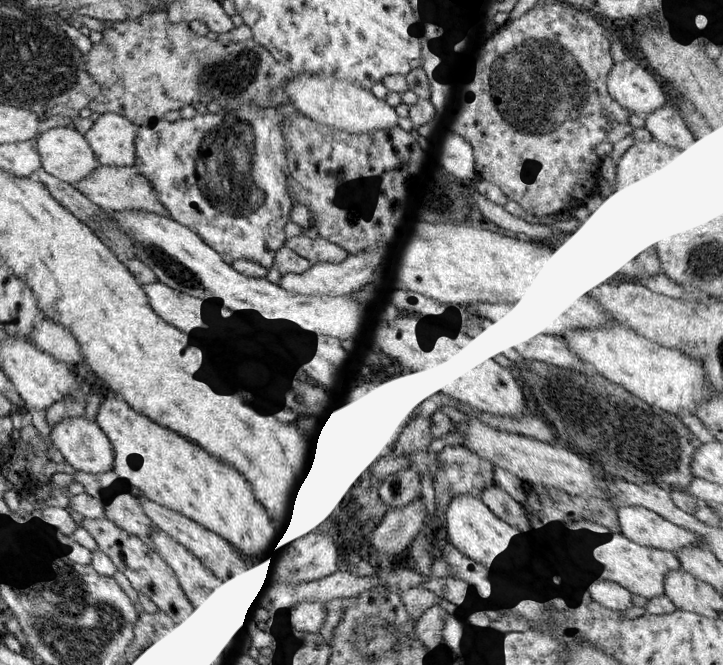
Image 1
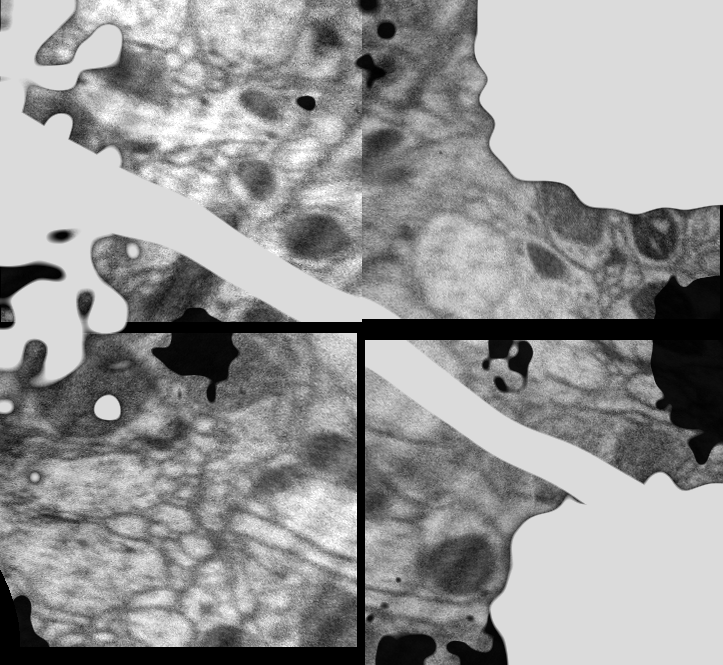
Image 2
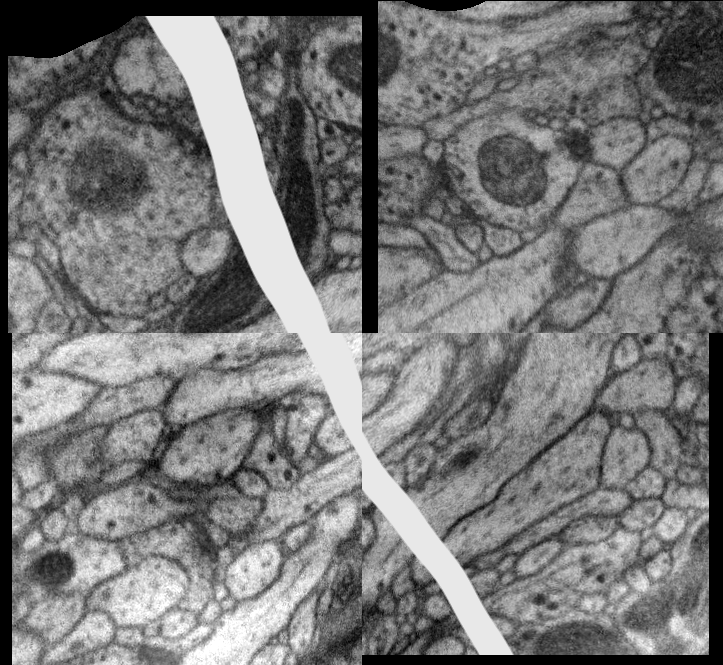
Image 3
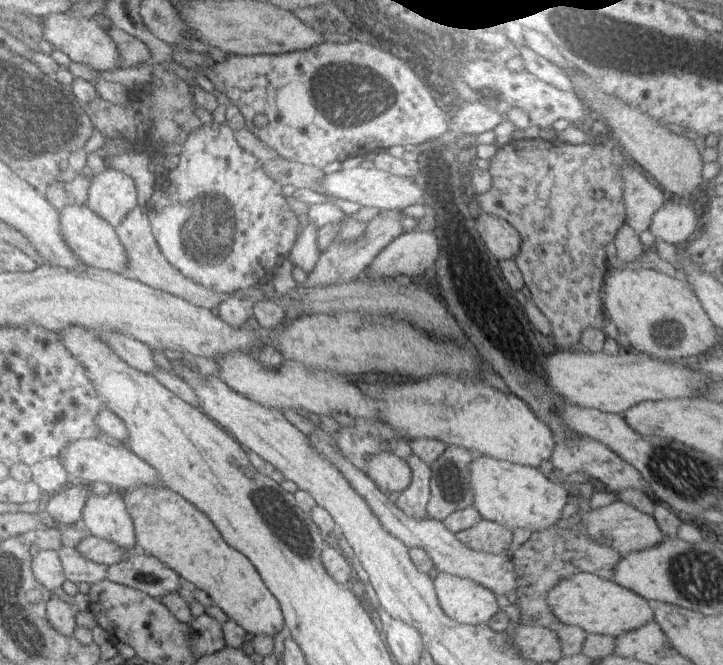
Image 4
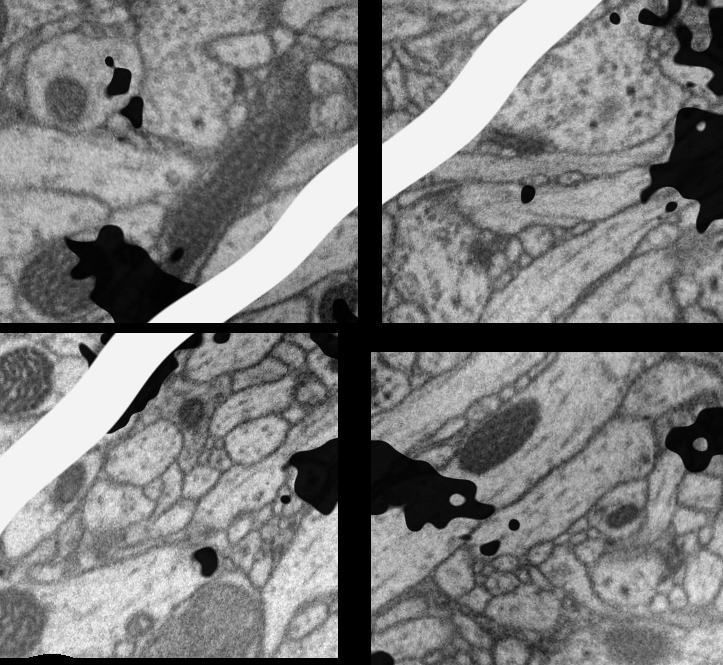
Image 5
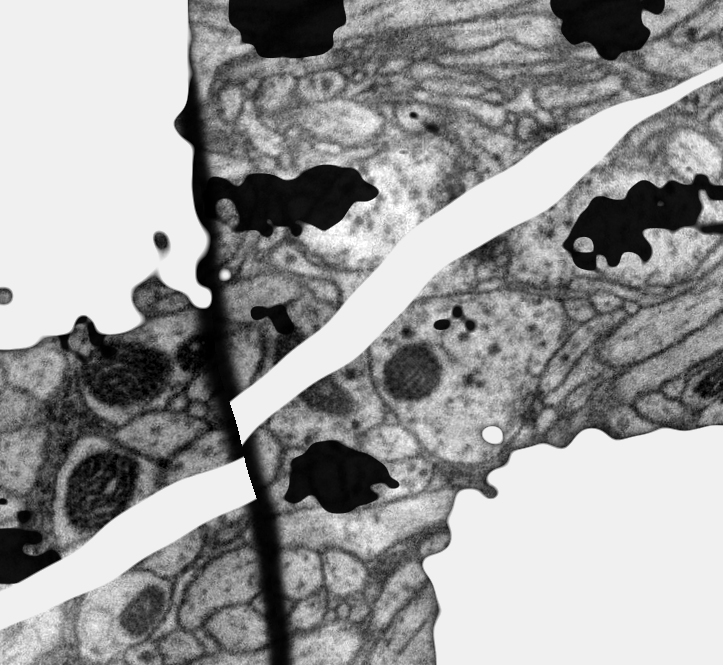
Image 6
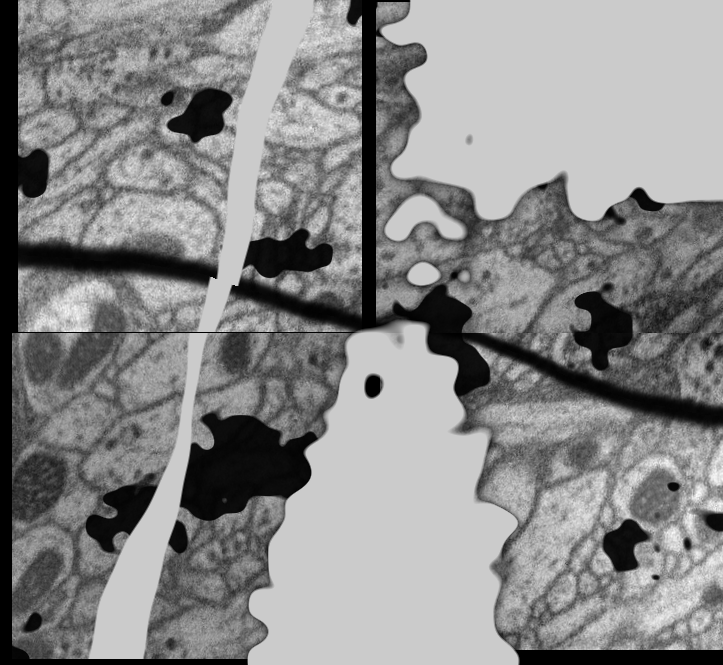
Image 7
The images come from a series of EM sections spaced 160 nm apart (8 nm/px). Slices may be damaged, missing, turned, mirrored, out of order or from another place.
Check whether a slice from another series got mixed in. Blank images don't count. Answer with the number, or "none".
2

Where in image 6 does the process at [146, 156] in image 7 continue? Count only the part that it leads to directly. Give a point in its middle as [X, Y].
[220, 168]

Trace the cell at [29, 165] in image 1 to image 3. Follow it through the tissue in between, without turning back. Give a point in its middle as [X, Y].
[722, 175]

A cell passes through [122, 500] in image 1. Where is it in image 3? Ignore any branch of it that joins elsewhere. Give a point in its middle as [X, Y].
[591, 529]

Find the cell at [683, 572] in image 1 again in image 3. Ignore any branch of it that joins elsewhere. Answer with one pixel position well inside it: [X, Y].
[94, 630]

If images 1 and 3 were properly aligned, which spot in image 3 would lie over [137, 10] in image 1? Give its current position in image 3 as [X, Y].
[603, 21]

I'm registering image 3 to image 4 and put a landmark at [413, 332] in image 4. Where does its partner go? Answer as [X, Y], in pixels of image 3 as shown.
[340, 299]

